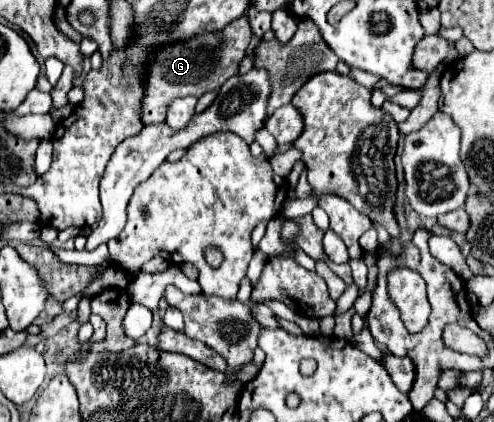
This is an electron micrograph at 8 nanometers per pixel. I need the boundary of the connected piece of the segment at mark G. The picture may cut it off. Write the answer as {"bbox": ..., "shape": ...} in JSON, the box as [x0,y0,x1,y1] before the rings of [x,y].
{"bbox":[142,16,252,124],"shape":[[[242,16],[224,28],[222,32],[196,36],[186,44],[170,44],[150,58],[148,76],[146,76],[146,96],[142,100],[142,120],[144,124],[162,124],[166,120],[166,110],[174,98],[196,96],[200,98],[208,90],[220,88],[230,76],[238,72],[242,58],[246,56],[246,48],[250,44],[252,30],[248,18]]]}

